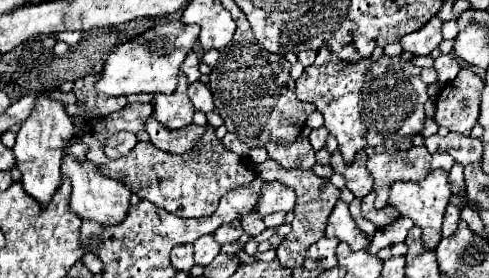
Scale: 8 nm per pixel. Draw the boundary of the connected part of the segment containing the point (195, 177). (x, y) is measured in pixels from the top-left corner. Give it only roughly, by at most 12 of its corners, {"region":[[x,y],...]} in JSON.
{"region":[[213,125],[183,155],[139,141],[87,159],[177,217],[207,217],[257,177]]}

